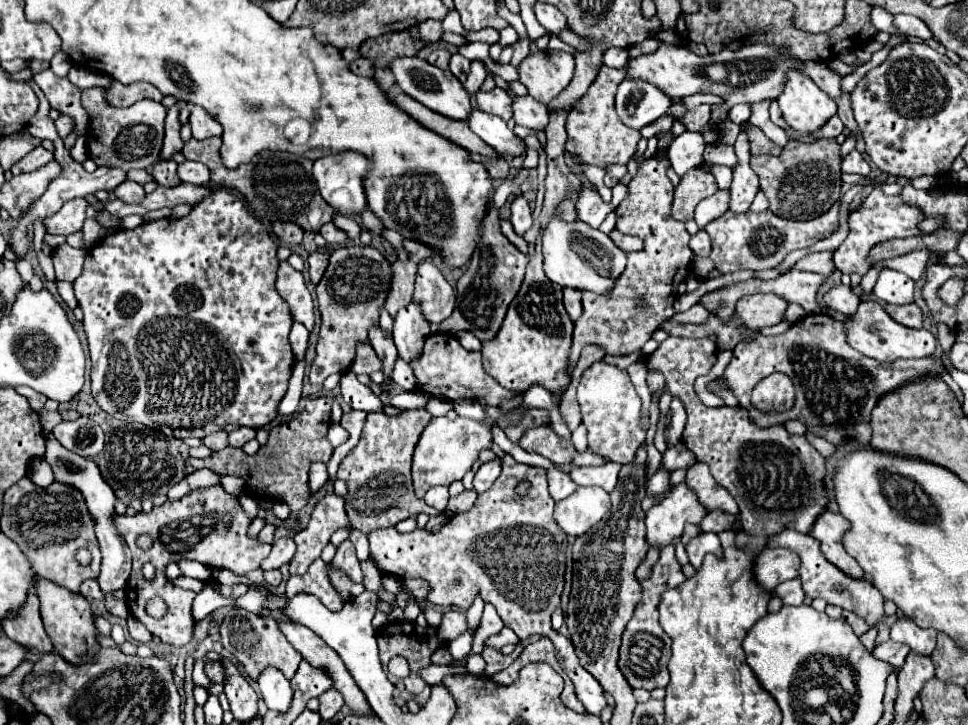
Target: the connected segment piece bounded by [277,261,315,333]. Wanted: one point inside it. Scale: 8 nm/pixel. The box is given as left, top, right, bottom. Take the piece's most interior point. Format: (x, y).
(290, 283)

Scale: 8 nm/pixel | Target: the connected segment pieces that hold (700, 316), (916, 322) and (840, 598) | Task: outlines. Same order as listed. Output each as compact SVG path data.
M695 305L685 313L677 313L677 317L673 317L671 321L677 321L677 323L705 323L707 317L709 317L709 311L703 305Z
M913 303L913 305L885 305L885 311L901 325L911 327L911 329L921 329L923 327L923 313L921 309Z
M785 529L783 533L775 535L769 539L769 547L787 547L791 551L795 551L801 559L801 567L799 567L799 579L803 583L803 591L805 595L809 595L811 599L825 599L829 605L837 605L841 609L853 611L857 613L861 619L867 621L867 625L877 625L879 619L883 617L883 597L881 593L869 583L869 581L857 581L851 579L849 575L843 575L835 565L831 565L825 555L819 549L819 541L811 535L801 535L793 529Z

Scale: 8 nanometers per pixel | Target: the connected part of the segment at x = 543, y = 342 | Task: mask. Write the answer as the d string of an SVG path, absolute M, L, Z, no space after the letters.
M543 229L535 241L535 255L529 259L527 273L521 285L521 291L513 299L513 305L509 307L509 313L503 321L501 331L497 333L497 341L485 341L483 343L483 367L485 371L499 381L509 391L525 393L531 385L543 385L551 395L559 395L569 385L569 355L571 355L571 339L573 339L573 321L569 319L565 307L563 307L563 289L559 285L553 285L545 273L543 273L543 255L541 255L541 235Z

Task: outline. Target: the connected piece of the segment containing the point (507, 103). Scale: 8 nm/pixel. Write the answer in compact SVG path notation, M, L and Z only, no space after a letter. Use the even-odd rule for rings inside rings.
M493 89L489 93L483 93L479 91L477 93L477 105L487 111L487 113L493 113L493 115L499 115L501 119L509 121L513 117L513 111L511 111L511 97L503 91L503 89Z

